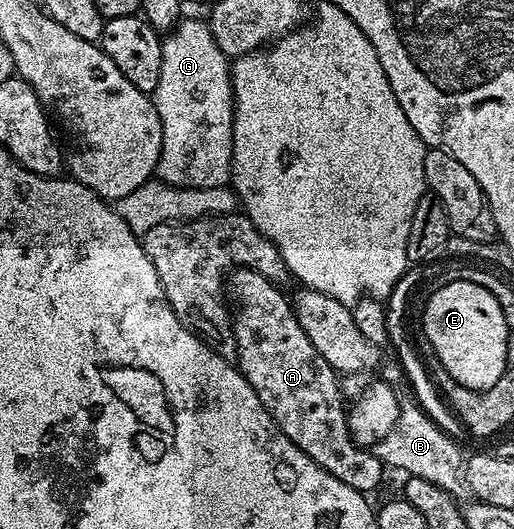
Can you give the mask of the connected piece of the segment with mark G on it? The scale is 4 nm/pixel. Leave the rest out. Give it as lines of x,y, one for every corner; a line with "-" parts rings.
181,18
163,38
162,73
158,85
151,92
152,103
162,121
162,153
156,166
156,175
175,187
210,189
229,186
232,178
232,134
234,133
234,97
232,96
232,69
229,56
218,49
207,22
201,19

